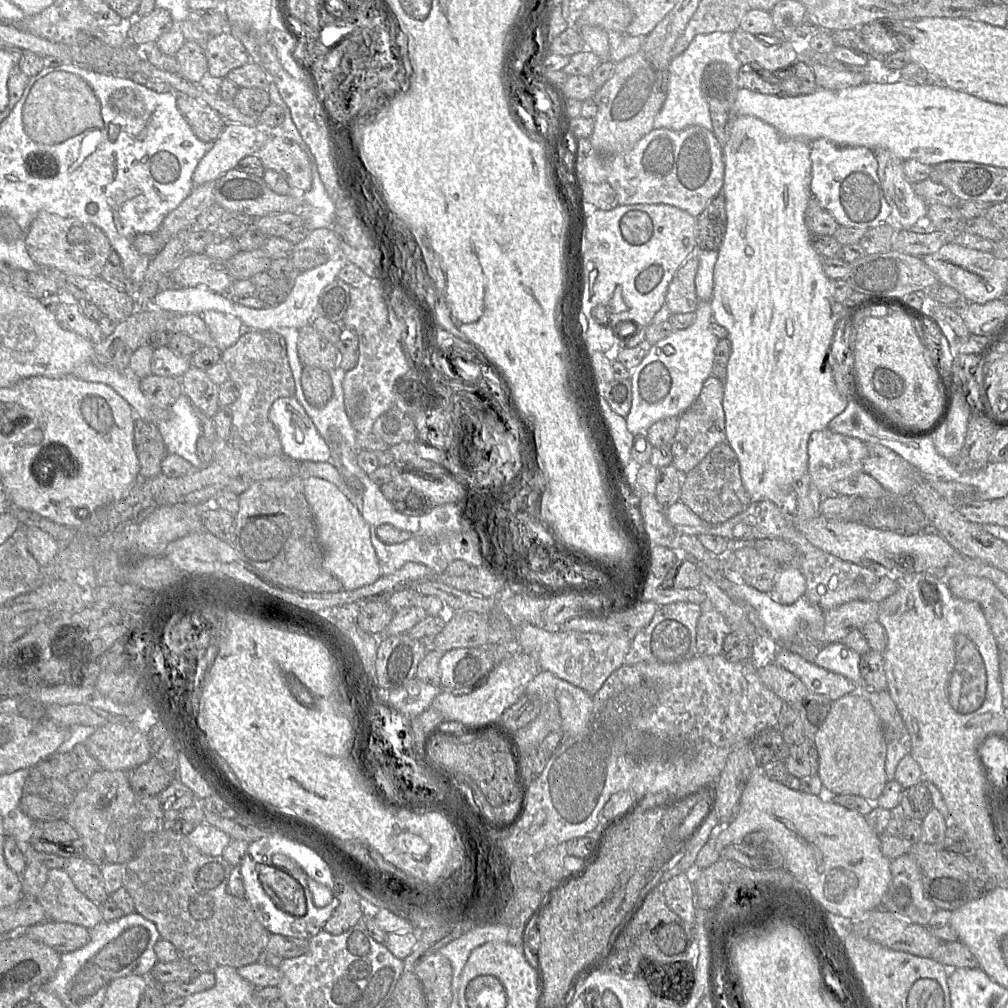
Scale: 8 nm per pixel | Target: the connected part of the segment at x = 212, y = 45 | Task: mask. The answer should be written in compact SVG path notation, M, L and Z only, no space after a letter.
M229 30L210 35L205 53L208 61L207 72L212 77L224 78L231 70L251 61L243 43Z

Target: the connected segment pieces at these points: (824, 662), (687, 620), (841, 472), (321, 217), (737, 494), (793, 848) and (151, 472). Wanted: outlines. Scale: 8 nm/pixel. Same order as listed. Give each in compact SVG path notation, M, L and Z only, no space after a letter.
M831 642L823 645L813 663L828 671L843 675L864 689L859 669L861 655L842 642Z
M676 602L662 605L655 612L650 623L631 640L630 648L624 658L624 665L637 663L678 663L697 655L696 628L701 616L700 605Z
M828 428L814 431L808 439L808 473L812 483L824 497L835 497L833 486L863 471L868 455L867 444L863 441L832 432Z
M312 164L312 186L300 193L298 213L308 231L318 228L334 229L335 204L327 194L315 164Z
M727 442L715 446L696 467L682 475L679 500L711 524L725 522L750 505L752 501L743 485L737 456Z
M754 765L754 772L750 775L742 790L740 802L738 804L738 812L735 817L725 826L722 826L716 832L716 844L720 851L730 844L741 844L743 838L750 832L762 831L766 834L767 839L771 841L779 850L785 860L785 868L788 869L797 881L805 887L811 895L819 901L823 907L836 915L844 916L846 918L860 918L862 915L873 911L882 906L882 899L887 891L891 881L891 860L883 855L880 847L880 836L872 831L866 820L866 816L850 810L844 806L838 805L830 800L830 795L812 795L803 791L796 791L787 788L784 784L770 780L762 770L757 770Z
M136 419L133 428L134 448L139 460L140 479L151 479L161 473L161 463L167 455L166 445L155 423Z

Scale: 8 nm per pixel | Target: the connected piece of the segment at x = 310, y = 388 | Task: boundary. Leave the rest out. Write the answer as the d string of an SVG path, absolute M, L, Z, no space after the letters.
M304 365L301 372L301 385L306 400L313 407L324 407L333 395L330 374L320 368Z

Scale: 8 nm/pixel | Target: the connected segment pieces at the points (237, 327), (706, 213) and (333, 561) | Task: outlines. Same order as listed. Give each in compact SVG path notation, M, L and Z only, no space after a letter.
M208 310L201 316L221 351L234 345L245 330L239 318L222 312Z
M723 193L717 195L696 217L695 236L698 249L718 251L725 235L727 225L726 199Z
M303 477L303 487L324 554L324 567L341 582L343 590L355 590L374 583L382 573L370 540L369 525L361 513L327 480Z

